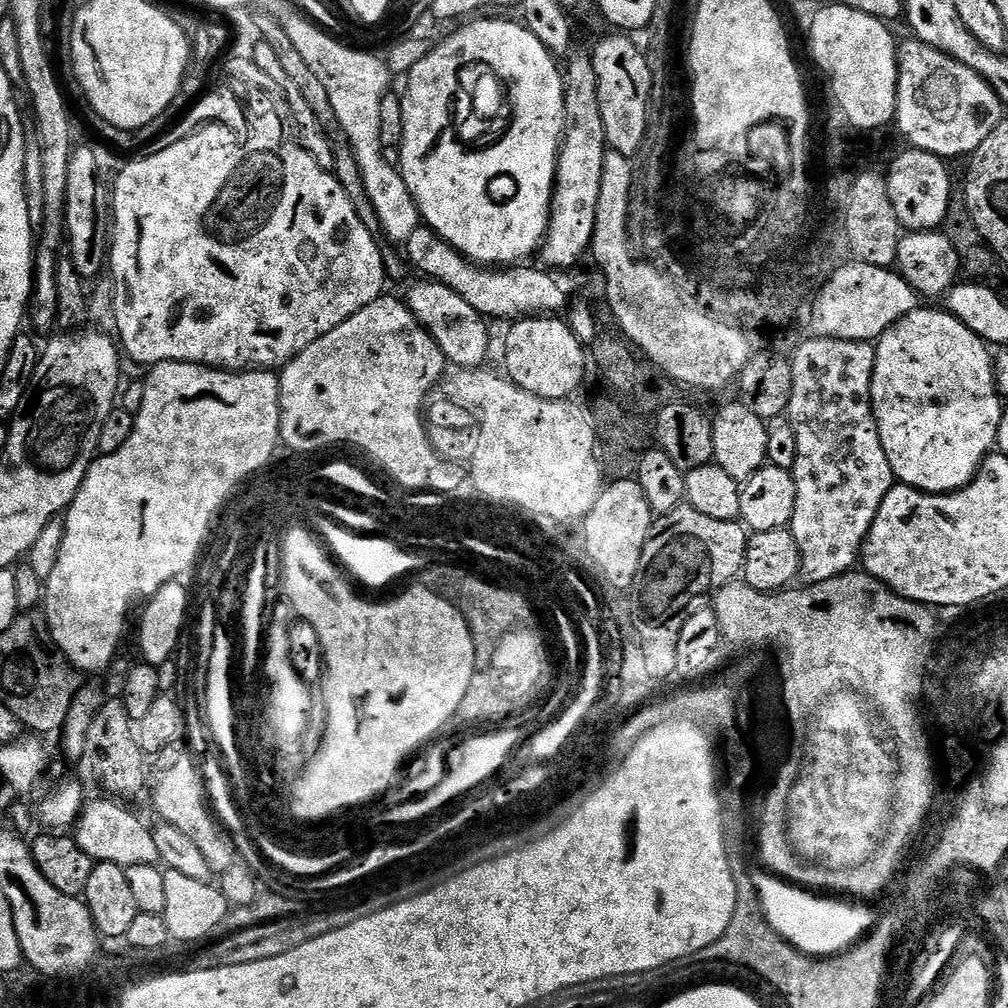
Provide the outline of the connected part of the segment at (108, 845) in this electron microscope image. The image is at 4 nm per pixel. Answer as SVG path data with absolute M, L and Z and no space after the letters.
M103 798L85 803L84 811L80 813L74 825L76 845L89 856L93 862L118 864L127 869L135 864L161 863L158 848L152 837L153 829L144 825L132 812L127 812L123 803L112 798Z

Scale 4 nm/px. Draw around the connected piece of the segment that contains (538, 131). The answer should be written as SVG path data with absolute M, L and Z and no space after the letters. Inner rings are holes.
M473 19L471 22L473 24L468 24L465 28L460 28L457 30L453 36L448 36L437 43L435 50L428 54L426 58L422 59L416 66L412 68L406 76L406 81L408 81L408 89L403 89L402 95L404 98L404 143L400 145L400 163L398 165L400 172L404 175L404 181L406 186L410 190L410 194L415 198L416 205L420 211L423 223L434 229L438 235L442 237L446 242L450 242L450 246L454 246L462 255L467 256L469 260L475 260L477 264L482 264L485 266L512 266L517 262L524 262L528 255L532 251L534 253L541 247L544 243L545 233L548 230L549 220L552 217L552 202L553 193L556 191L556 162L557 156L560 153L562 137L565 133L564 129L564 92L565 92L565 77L562 75L562 68L559 63L554 59L552 53L546 50L546 46L542 46L542 42L538 42L538 38L534 38L534 34L530 29L525 28L523 23L516 22L516 24L511 24L508 20L476 20ZM500 177L508 177L517 186L517 192L514 194L514 198L510 202L494 202L491 200L491 194L489 188L497 179Z

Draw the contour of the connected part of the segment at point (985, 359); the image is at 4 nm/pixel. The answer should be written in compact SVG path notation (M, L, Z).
M921 306L916 311L906 314L895 324L885 330L879 340L875 341L876 357L874 358L874 374L872 375L872 409L878 426L878 434L882 438L882 450L886 450L886 458L890 458L893 477L899 483L908 484L920 492L957 492L965 488L980 470L984 459L996 448L996 435L1002 414L1006 411L1002 397L996 391L996 369L994 356L989 345L980 336L974 334L958 317L947 310L939 312L936 308Z

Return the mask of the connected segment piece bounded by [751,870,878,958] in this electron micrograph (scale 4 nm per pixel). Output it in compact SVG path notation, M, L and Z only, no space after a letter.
M760 870L758 874L756 872L751 877L751 883L756 888L756 897L760 899L760 909L768 919L768 925L798 951L807 952L810 956L838 956L847 952L853 944L860 943L876 927L877 913L872 913L864 905L867 903L825 898L795 887L764 870Z

